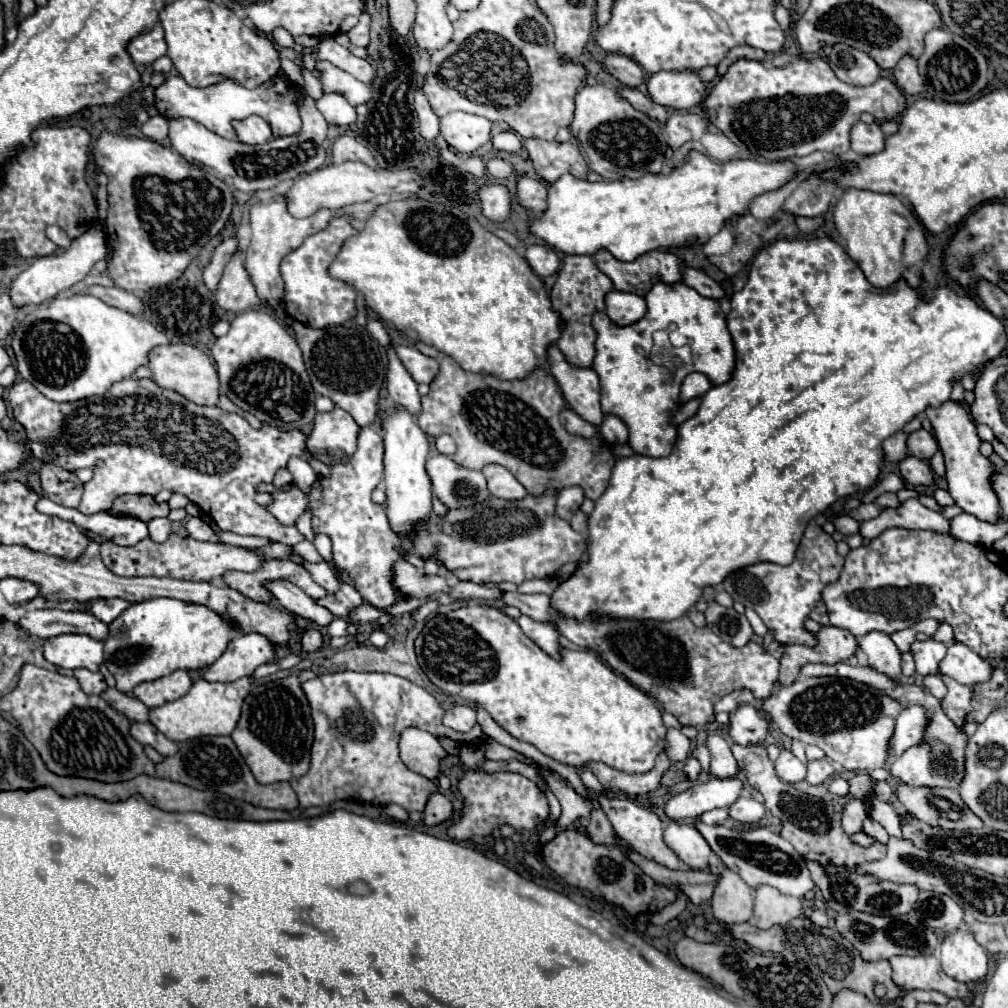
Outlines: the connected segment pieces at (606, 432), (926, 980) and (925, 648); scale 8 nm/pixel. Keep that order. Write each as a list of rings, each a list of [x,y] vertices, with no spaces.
[[[606,414],[606,418],[604,418],[604,422],[600,426],[600,434],[610,444],[626,444],[628,442],[626,424],[622,424],[622,420],[618,420],[616,416],[610,416],[610,414]]]
[[[894,956],[892,980],[902,990],[936,990],[948,998],[968,998],[972,992],[964,982],[944,974],[936,956]]]
[[[926,640],[926,642],[914,642],[912,650],[914,662],[916,662],[916,672],[922,676],[928,674],[938,674],[938,664],[946,654],[946,644]]]

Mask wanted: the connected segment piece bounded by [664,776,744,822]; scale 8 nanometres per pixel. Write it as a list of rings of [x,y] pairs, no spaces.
[[[712,776],[708,782],[700,782],[686,792],[672,796],[664,806],[664,812],[676,822],[696,820],[708,810],[728,808],[730,804],[734,804],[734,800],[738,800],[738,796],[742,794],[742,788],[744,784],[738,778],[720,780]]]

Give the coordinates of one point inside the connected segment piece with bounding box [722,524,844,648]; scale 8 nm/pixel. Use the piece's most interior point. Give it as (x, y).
(783, 596)

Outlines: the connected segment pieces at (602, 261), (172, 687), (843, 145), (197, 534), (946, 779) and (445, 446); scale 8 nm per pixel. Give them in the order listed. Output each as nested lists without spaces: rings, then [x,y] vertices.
[[[600,248],[592,258],[596,260],[596,266],[614,282],[614,288],[622,292],[646,296],[654,286],[654,280],[660,278],[660,274],[654,276],[654,274],[640,272],[642,266],[638,260],[634,260],[632,264],[616,260],[606,248]]]
[[[176,670],[168,676],[162,676],[158,680],[152,682],[142,682],[138,684],[132,694],[142,700],[148,708],[156,708],[162,706],[166,702],[174,702],[178,698],[182,698],[192,686],[192,678],[186,670]]]
[[[738,58],[734,64],[730,64],[728,72],[720,78],[720,82],[710,90],[710,94],[702,102],[702,110],[712,126],[716,126],[736,146],[746,148],[754,158],[766,162],[806,156],[816,150],[826,150],[840,158],[850,150],[848,132],[852,124],[858,122],[862,112],[870,112],[878,122],[882,122],[900,116],[904,108],[906,98],[892,80],[880,78],[872,86],[856,88],[838,80],[824,58],[814,60],[798,58],[786,66],[774,66],[774,68],[772,66],[768,68],[758,60]]]
[[[190,518],[190,520],[186,522],[186,530],[188,530],[188,534],[190,534],[192,538],[196,538],[196,540],[220,542],[218,534],[216,534],[216,532],[202,520],[202,518]]]
[[[838,662],[838,664],[832,664],[832,666],[828,666],[828,664],[804,664],[800,672],[802,672],[802,676],[842,676],[842,678],[850,678],[850,680],[864,682],[864,684],[870,684],[874,688],[880,688],[888,696],[894,696],[900,702],[922,704],[932,716],[932,722],[926,728],[926,738],[924,738],[922,744],[918,744],[914,748],[908,748],[902,756],[898,756],[892,762],[890,772],[898,782],[904,782],[904,784],[910,784],[910,786],[952,788],[952,790],[960,788],[960,784],[964,780],[964,774],[966,774],[966,754],[964,752],[966,752],[966,746],[968,746],[968,734],[964,732],[962,726],[954,724],[942,712],[938,700],[934,700],[934,696],[930,696],[924,688],[918,688],[914,684],[904,686],[900,682],[888,680],[888,676],[882,676],[880,672],[874,672],[870,666],[848,666],[846,662]]]
[[[440,434],[440,436],[436,436],[436,450],[438,450],[440,454],[450,456],[450,454],[454,454],[456,444],[454,444],[454,440],[452,440],[448,434]]]

